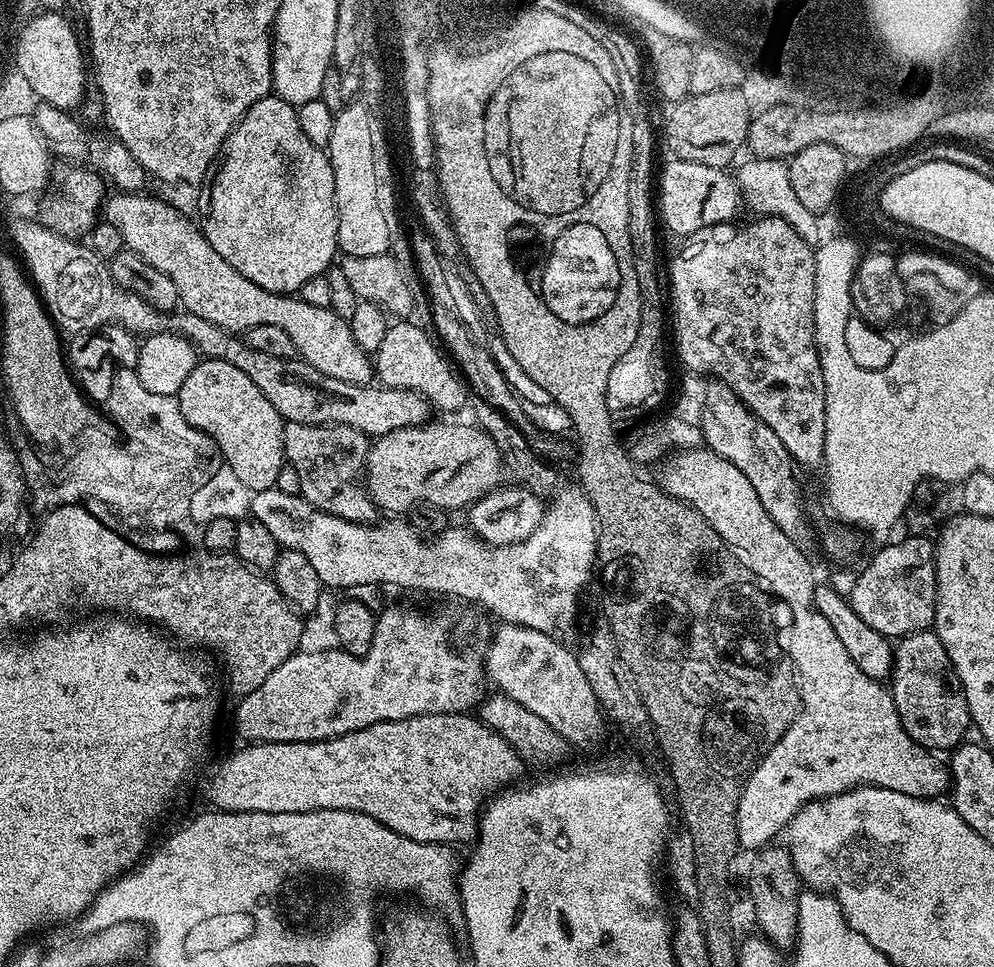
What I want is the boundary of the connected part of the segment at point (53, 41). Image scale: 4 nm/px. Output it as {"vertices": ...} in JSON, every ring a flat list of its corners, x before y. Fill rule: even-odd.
{"vertices":[[43,11,31,21,31,29,24,32,24,40,14,45,16,63,14,68,21,72,27,82,30,82,30,90,37,101,58,107,61,110,79,109,86,99,84,93,84,68,86,72,86,54,82,49,82,42,76,38,76,32,72,24,59,11]]}

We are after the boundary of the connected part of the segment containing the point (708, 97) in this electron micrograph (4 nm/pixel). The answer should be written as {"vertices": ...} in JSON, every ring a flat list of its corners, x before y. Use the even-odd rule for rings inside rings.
{"vertices":[[740,88,714,90,711,94,689,94,671,105,672,113,664,124,668,148,678,160,698,162,702,166,727,169,736,151,745,147,748,128,754,117,748,109,748,100]]}

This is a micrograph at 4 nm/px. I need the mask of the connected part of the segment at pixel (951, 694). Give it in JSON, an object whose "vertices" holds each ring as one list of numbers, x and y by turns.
{"vertices":[[935,631,912,632,895,641,890,691,900,724,913,742,929,750,952,750,965,743,967,736,964,735,968,728,970,732,972,715,968,713,966,694,958,674,952,669,950,658]]}

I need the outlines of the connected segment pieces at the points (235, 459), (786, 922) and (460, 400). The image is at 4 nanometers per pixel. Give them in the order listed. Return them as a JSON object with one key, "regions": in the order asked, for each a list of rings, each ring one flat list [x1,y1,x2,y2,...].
{"regions":[[[201,359,190,370,190,378,182,382,178,393,180,409,198,430,202,430,218,446,223,463,242,482,249,493,276,487,278,472,286,461,284,458,284,426,286,421,270,406,266,394,225,360]],[[765,846,755,853,748,868,748,892,752,895,752,908,756,911,759,931,771,944,781,950,791,949,796,942,798,926,798,902,802,891,802,881,796,873,792,855,787,847]],[[408,322,389,323,386,338,382,338,382,346,378,346,374,354,375,379,386,388,416,392,433,409,458,411,467,402,468,396,470,397,470,389,464,377,442,351,441,345,427,331,424,333,416,324,404,323]]]}

